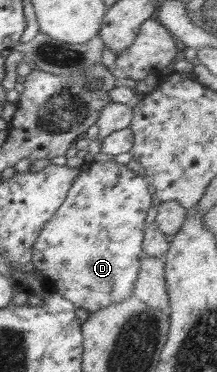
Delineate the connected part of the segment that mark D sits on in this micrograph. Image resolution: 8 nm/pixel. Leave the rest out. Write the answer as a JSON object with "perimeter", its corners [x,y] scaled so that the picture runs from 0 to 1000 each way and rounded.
{"perimeter":[[[424,435],[406,449],[373,454],[364,473],[336,487],[304,535],[286,543],[286,551],[253,567],[253,575],[235,583],[235,591],[207,602],[189,616],[184,632],[166,640],[161,656],[147,667],[147,710],[161,726],[184,737],[184,745],[207,755],[244,763],[244,780],[253,788],[272,788],[286,798],[309,801],[332,817],[346,817],[355,828],[382,828],[410,841],[429,836],[484,828],[521,815],[571,809],[581,801],[618,793],[613,777],[622,755],[641,742],[641,704],[677,688],[654,664],[654,645],[664,637],[668,583],[677,567],[696,559],[700,524],[687,513],[682,484],[659,473],[627,468],[613,457],[594,454],[585,444],[548,441],[544,435]]]}

